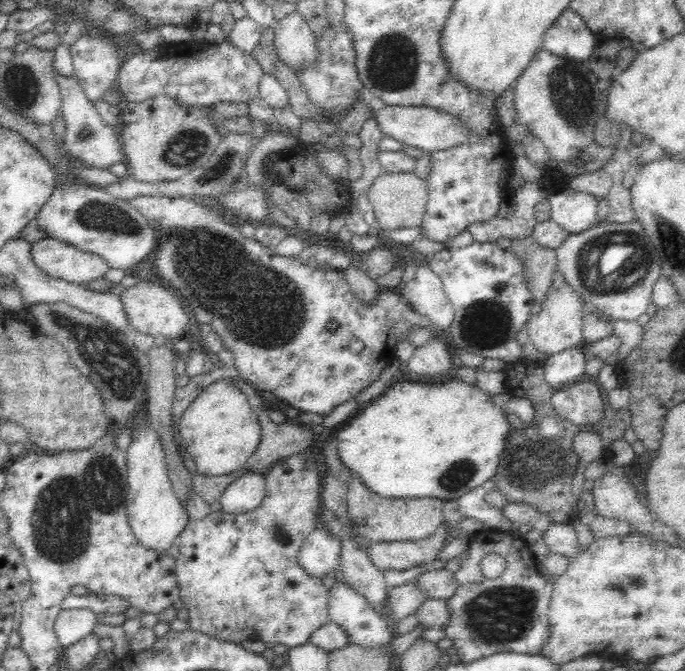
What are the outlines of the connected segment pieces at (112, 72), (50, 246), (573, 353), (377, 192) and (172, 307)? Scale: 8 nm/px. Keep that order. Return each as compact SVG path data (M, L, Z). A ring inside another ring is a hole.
M84 32L69 45L72 76L78 79L84 95L92 103L103 100L105 93L114 87L124 60L112 39L90 36Z
M42 238L30 246L34 264L51 277L85 285L109 270L100 256L80 251L56 238Z
M583 346L574 347L549 356L542 363L544 381L552 387L562 390L574 384L576 378L585 374L587 355Z
M383 173L374 179L367 194L371 206L375 211L376 232L396 231L403 228L420 227L424 222L424 213L428 200L427 181L417 174Z
M138 282L132 288L124 290L119 294L122 301L122 309L126 313L128 323L132 325L135 334L149 334L160 341L174 341L184 334L188 321L192 319L188 308L184 308L178 296L168 290L166 283L160 282Z

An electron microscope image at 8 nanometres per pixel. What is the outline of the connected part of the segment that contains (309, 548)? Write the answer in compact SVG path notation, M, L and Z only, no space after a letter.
M318 525L306 535L298 555L300 567L311 577L322 580L339 566L338 539Z

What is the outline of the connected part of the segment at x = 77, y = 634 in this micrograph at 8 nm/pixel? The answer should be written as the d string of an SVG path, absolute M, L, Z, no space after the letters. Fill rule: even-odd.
M82 608L82 610L61 610L53 628L59 646L65 649L88 637L97 624L96 614Z

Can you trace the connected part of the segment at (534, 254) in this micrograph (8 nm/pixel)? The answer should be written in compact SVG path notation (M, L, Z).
M533 236L512 240L511 248L522 261L524 276L535 302L542 302L557 272L554 251L540 247Z

